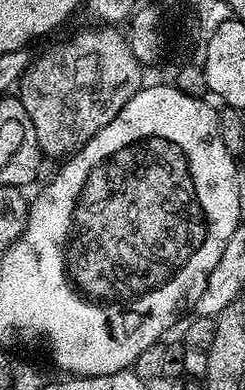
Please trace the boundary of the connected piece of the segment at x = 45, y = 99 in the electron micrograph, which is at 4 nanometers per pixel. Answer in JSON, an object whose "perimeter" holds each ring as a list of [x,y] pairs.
{"perimeter":[[[116,27],[97,28],[84,29],[69,41],[46,50],[21,75],[18,96],[22,107],[26,107],[26,115],[30,115],[30,123],[34,123],[34,135],[38,135],[40,152],[45,158],[67,159],[77,153],[87,141],[98,135],[98,131],[102,131],[102,127],[106,127],[106,123],[110,123],[110,119],[114,119],[114,115],[118,115],[118,111],[122,111],[124,104],[145,84],[145,70],[133,55],[125,34],[120,34]]]}

